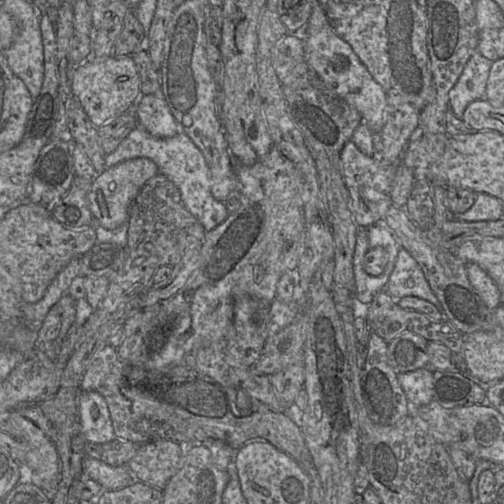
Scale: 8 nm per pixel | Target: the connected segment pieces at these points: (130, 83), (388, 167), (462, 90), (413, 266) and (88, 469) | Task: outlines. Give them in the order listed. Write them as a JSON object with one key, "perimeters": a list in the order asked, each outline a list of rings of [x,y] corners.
{"perimeters":[[[[111,55],[106,58],[92,57],[84,63],[76,65],[72,74],[71,89],[72,94],[78,98],[91,122],[98,128],[117,118],[128,109],[136,107],[136,103],[142,95],[140,90],[141,77],[131,55],[123,57]]],[[[352,140],[341,151],[341,171],[349,191],[354,221],[359,228],[368,228],[376,223],[383,223],[388,208],[392,205],[390,191],[392,182],[401,163],[382,162],[375,156],[362,153]]],[[[474,52],[466,63],[461,76],[449,91],[449,108],[462,118],[466,107],[485,97],[486,84],[493,61]]],[[[403,247],[399,250],[385,290],[395,299],[415,296],[427,300],[443,313],[441,303],[432,291],[421,267]]],[[[89,456],[83,459],[81,475],[96,481],[106,490],[118,490],[139,481],[127,466],[111,466]]]]}

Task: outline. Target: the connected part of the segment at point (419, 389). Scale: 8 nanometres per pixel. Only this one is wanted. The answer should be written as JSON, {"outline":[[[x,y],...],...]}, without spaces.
{"outline":[[[430,366],[414,371],[397,373],[397,379],[412,408],[433,400],[433,370]]]}

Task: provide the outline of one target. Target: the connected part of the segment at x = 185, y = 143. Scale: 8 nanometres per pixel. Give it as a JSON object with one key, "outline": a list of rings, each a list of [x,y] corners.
{"outline":[[[137,126],[115,151],[106,155],[105,166],[111,168],[124,161],[140,157],[154,161],[159,174],[166,176],[177,186],[184,206],[202,224],[206,232],[217,227],[230,214],[225,202],[213,197],[210,169],[205,156],[187,134],[180,133],[170,138],[159,138]]]}

